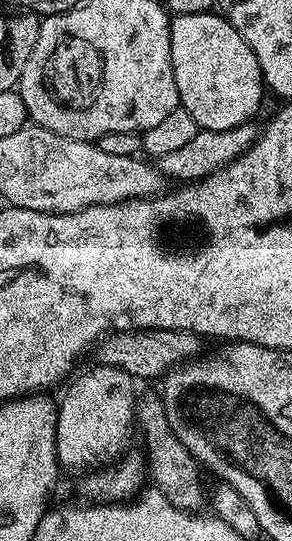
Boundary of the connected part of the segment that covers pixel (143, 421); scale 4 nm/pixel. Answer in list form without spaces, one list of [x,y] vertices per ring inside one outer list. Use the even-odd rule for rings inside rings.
[[[159,390],[143,391],[136,393],[136,418],[138,431],[144,434],[144,447],[148,450],[147,458],[150,460],[150,475],[154,478],[154,485],[176,507],[183,507],[185,511],[199,512],[200,507],[206,503],[206,487],[200,484],[200,471],[197,459],[178,441],[178,437],[170,429],[164,401]],[[152,458],[152,463],[151,459]],[[153,467],[153,471],[152,471]],[[200,470],[200,471],[199,471]]]

